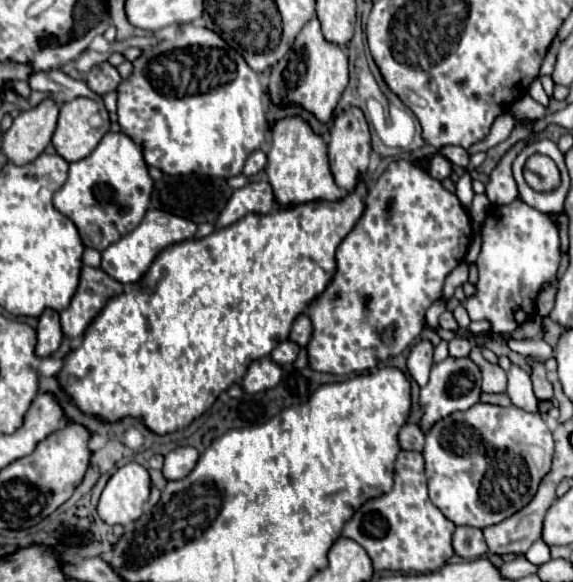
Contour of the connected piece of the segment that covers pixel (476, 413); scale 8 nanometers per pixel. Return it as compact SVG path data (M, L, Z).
M476 403L468 411L458 411L438 421L426 433L424 463L432 503L454 523L484 529L496 525L522 507L526 507L538 491L538 483L550 471L550 461L554 455L554 441L548 425L540 413L528 413L520 407L500 407Z

